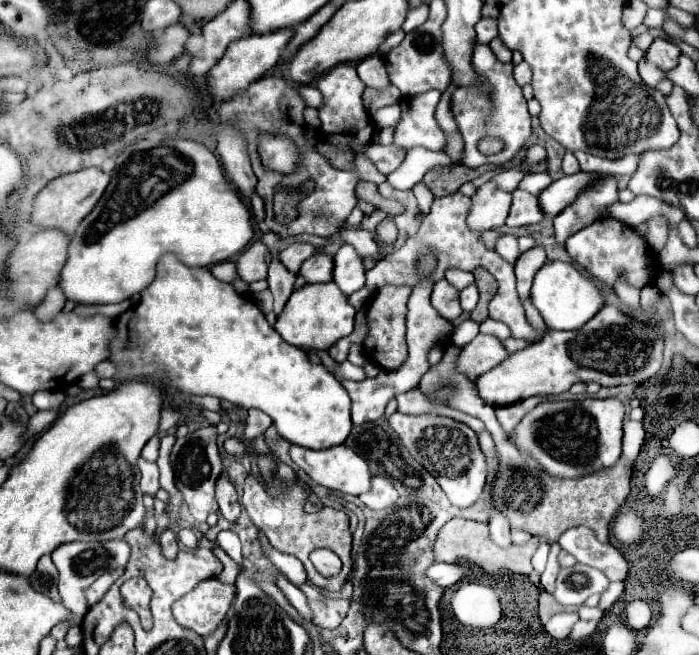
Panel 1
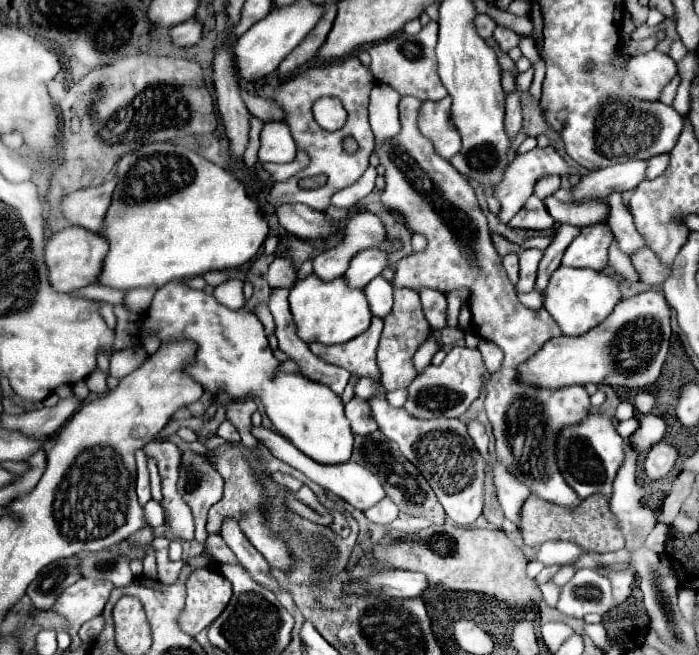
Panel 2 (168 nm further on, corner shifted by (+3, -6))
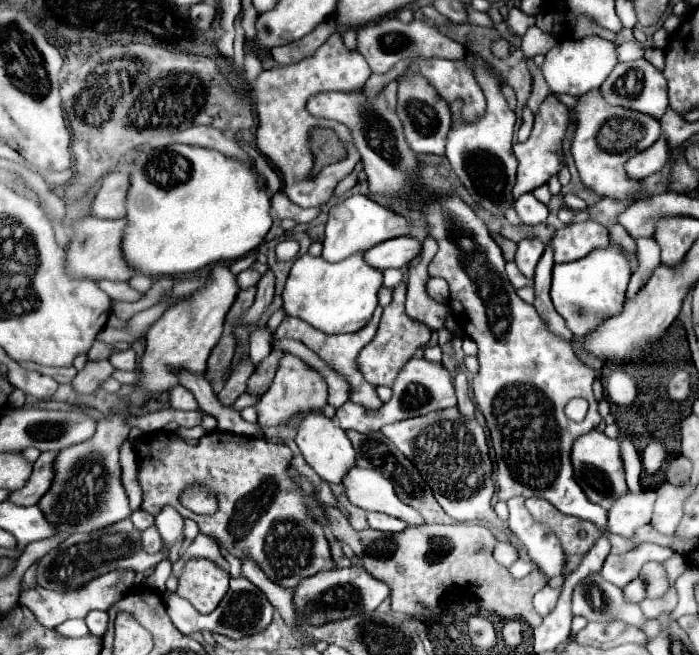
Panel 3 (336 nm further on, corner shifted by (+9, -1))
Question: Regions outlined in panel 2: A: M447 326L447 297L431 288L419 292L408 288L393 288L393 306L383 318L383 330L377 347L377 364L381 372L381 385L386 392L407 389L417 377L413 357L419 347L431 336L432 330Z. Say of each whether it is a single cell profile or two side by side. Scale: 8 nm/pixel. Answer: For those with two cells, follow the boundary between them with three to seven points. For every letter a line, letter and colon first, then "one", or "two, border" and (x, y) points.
A: two, border (419, 292), (418, 298), (423, 317), (431, 330)

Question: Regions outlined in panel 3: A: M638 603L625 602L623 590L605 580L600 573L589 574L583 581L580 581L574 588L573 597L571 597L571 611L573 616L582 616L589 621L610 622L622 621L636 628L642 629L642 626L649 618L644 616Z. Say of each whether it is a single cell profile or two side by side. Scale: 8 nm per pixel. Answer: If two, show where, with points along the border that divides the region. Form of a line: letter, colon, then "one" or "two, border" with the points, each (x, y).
A: one

